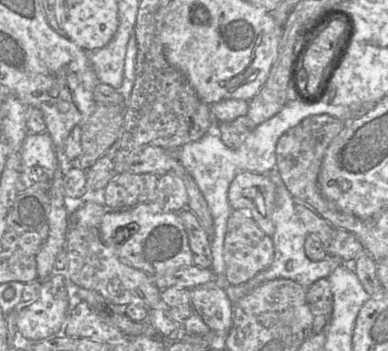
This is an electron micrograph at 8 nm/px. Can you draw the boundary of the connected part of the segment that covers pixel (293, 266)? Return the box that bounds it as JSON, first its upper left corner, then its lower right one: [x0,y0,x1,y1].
[224,167,338,304]

